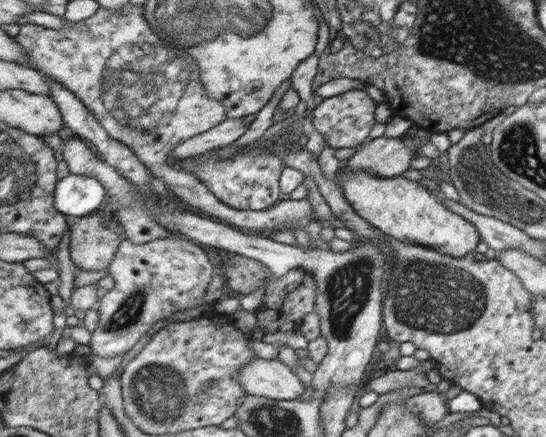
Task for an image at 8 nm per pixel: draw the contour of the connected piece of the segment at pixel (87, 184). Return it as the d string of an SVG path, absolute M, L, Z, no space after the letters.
M69 174L59 181L55 205L67 216L87 216L99 209L105 192L101 183L93 177Z

